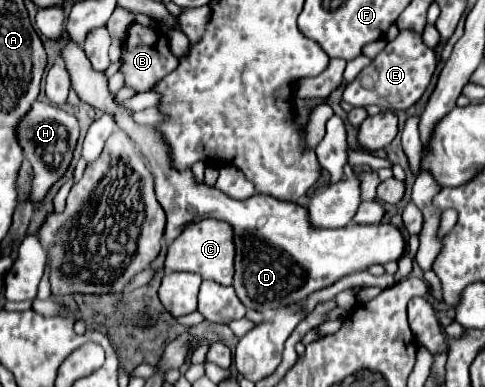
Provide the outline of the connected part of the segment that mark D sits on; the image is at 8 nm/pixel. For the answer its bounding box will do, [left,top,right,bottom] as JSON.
[62,42,406,312]

